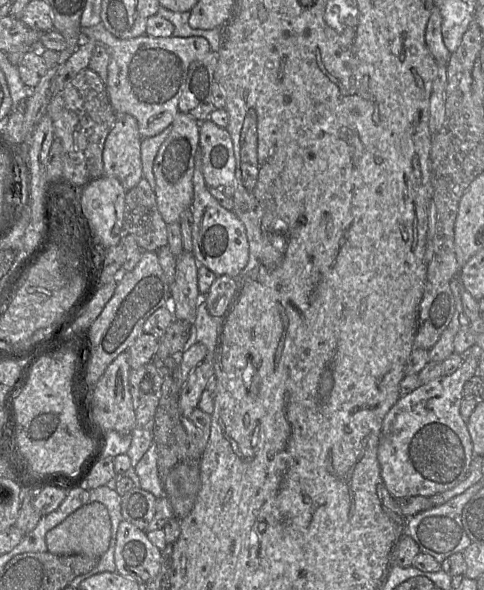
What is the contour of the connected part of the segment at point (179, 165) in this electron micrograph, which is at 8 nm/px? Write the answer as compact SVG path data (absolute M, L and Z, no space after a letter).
M178 112L172 130L162 143L155 157L153 172L156 186L154 189L158 210L167 225L180 222L184 211L191 208L194 195L193 175L195 156L200 151L200 122L182 112Z

